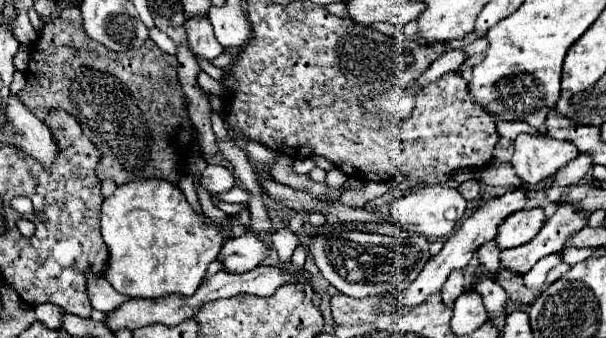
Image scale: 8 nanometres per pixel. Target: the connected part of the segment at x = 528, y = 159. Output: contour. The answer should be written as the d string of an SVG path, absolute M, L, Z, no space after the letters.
M518 134L514 148L512 166L520 180L528 186L536 186L538 182L550 178L556 170L578 156L578 148L572 142L548 136Z

